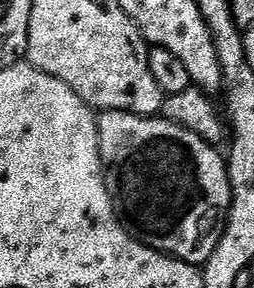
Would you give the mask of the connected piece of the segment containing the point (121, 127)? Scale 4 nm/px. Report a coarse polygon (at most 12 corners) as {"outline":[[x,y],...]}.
{"outline":[[103,111],[118,218],[205,265],[234,200],[215,144],[164,117]]}

